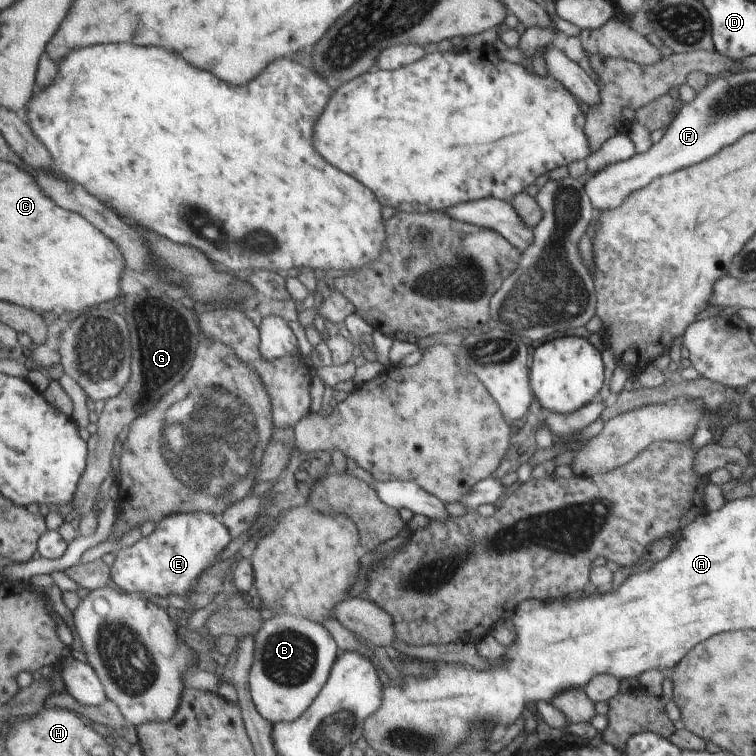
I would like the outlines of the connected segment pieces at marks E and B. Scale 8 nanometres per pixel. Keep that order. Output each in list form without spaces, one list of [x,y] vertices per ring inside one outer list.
[[[175,514],[156,525],[155,530],[131,547],[119,550],[109,568],[113,586],[125,592],[142,595],[170,595],[186,598],[196,585],[199,575],[220,560],[223,548],[231,542],[231,530],[212,514]]]
[[[287,614],[267,619],[255,634],[255,662],[251,664],[248,673],[250,696],[261,716],[271,724],[297,720],[319,694],[338,652],[331,634],[323,625],[315,624],[302,616]]]

